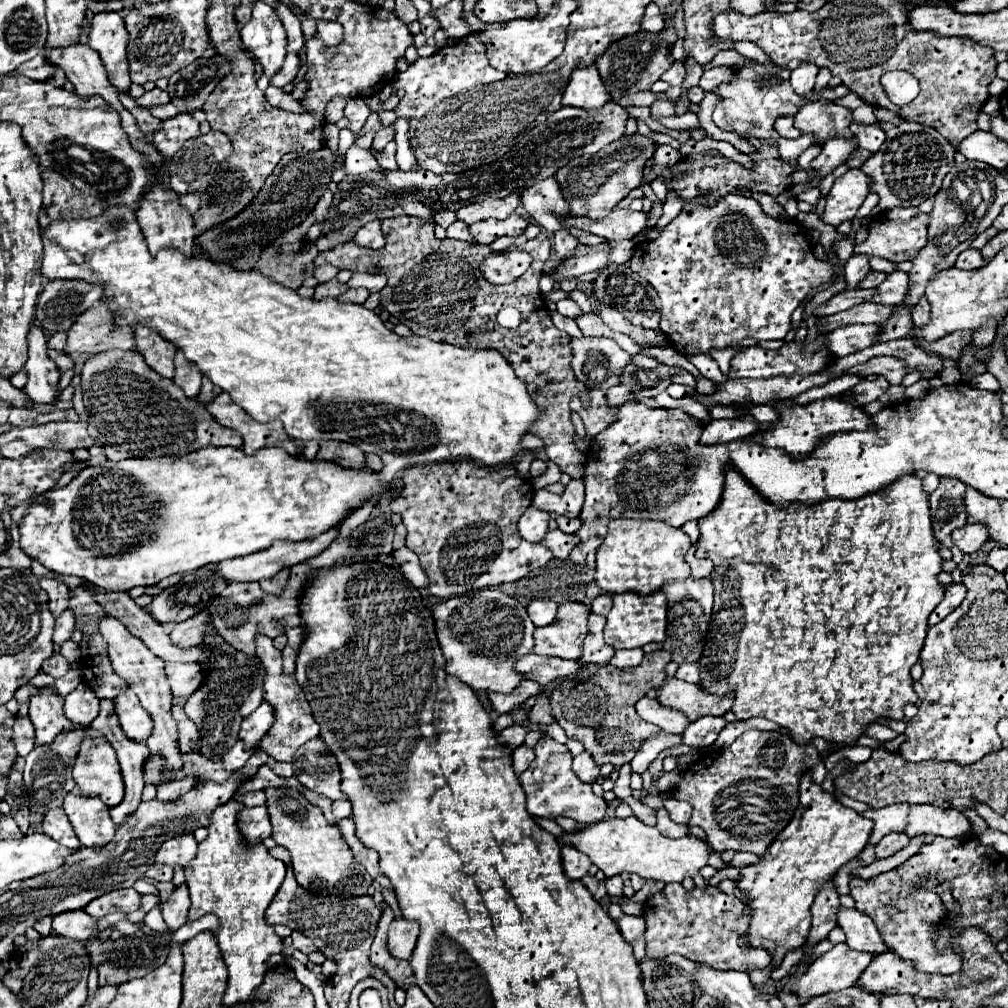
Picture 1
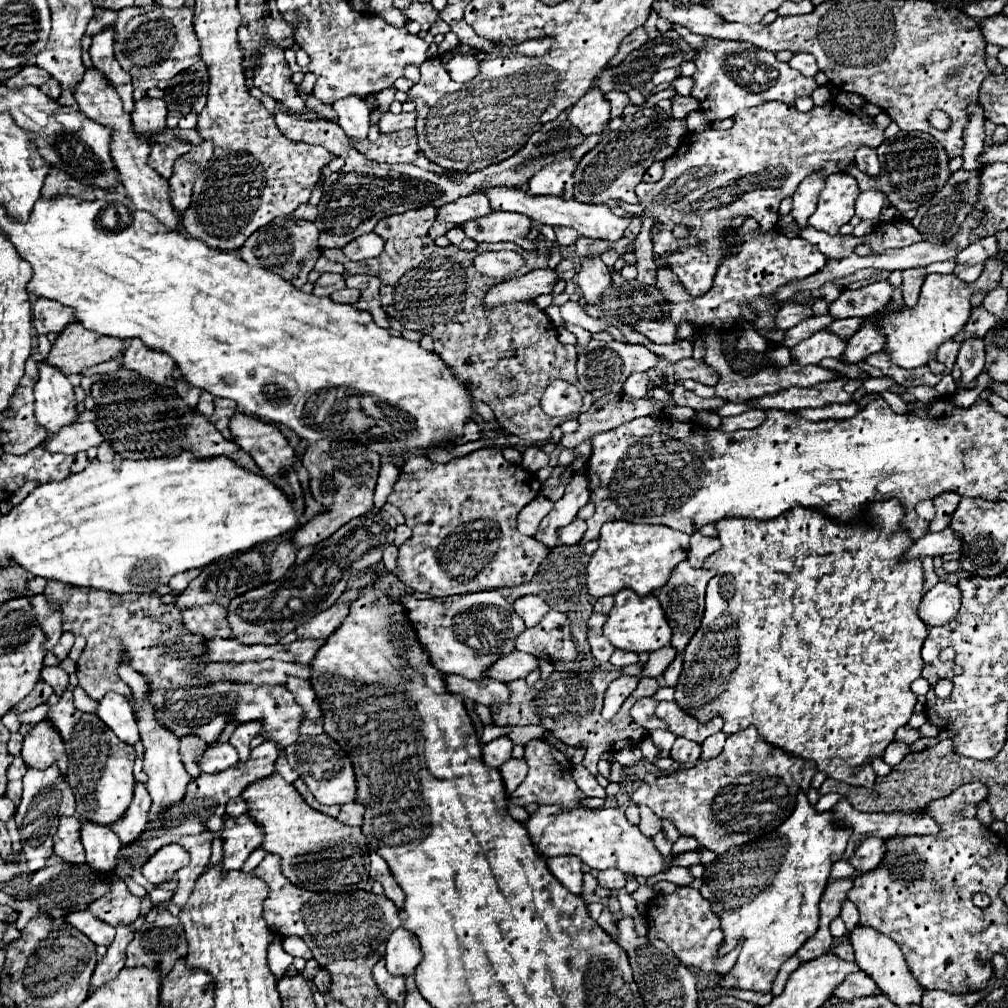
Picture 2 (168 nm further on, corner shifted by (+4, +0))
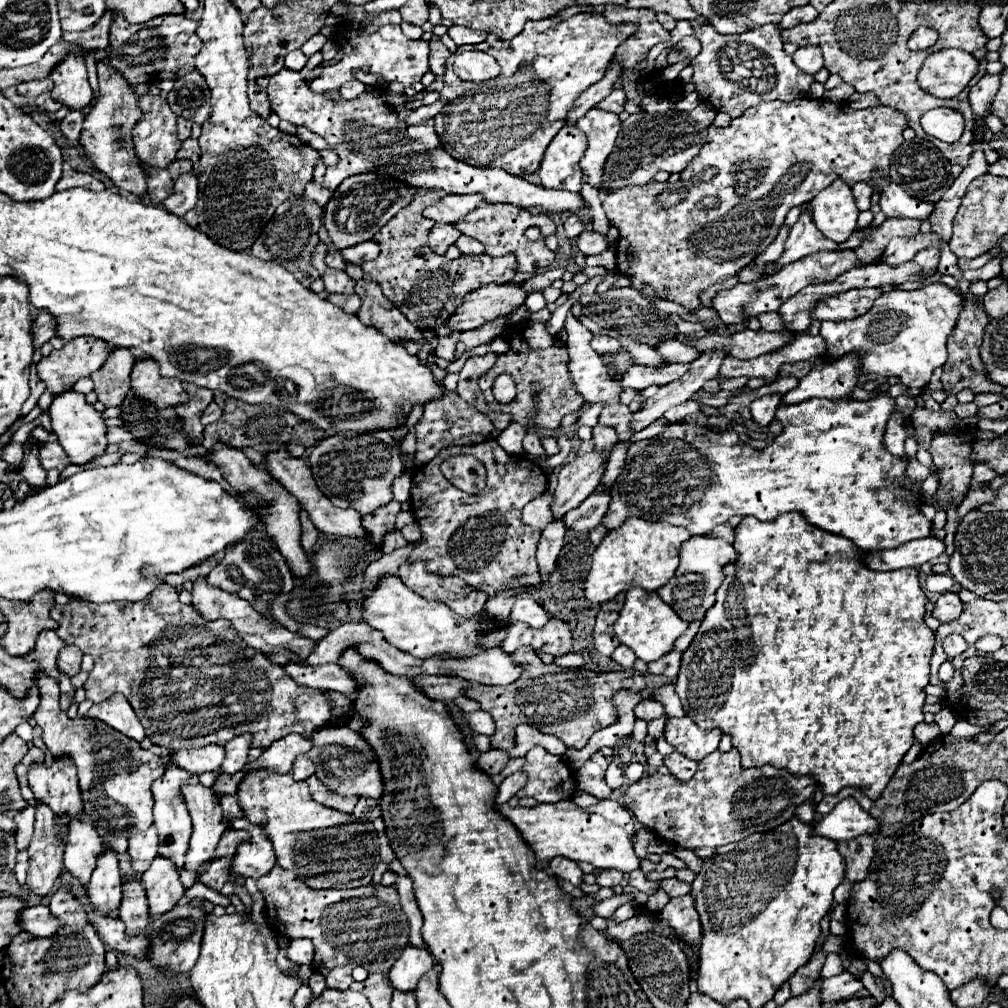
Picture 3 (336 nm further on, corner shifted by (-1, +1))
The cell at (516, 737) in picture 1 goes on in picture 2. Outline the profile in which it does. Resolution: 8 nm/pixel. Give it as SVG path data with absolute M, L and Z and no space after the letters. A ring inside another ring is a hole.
M503 735L493 739L491 743L483 745L483 761L487 767L501 767L509 757L511 757L511 749L513 749L513 741Z

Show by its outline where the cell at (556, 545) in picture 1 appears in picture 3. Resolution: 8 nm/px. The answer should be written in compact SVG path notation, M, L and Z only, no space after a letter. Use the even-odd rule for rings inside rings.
M610 492L590 494L580 504L580 508L574 508L572 512L568 512L568 516L564 516L564 524L576 532L588 532L600 524L600 520L608 512L608 504L610 504Z

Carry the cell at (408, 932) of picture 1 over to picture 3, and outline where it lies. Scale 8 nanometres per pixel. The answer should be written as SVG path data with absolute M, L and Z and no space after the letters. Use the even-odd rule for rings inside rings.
M408 946L404 948L402 956L394 962L390 970L390 982L392 988L400 992L414 992L418 986L418 980L434 966L432 954L426 948Z

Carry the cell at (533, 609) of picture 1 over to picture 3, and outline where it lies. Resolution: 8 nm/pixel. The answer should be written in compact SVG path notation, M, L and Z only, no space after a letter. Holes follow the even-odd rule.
M522 596L520 600L516 600L514 608L512 608L512 622L526 622L532 628L540 628L550 620L550 614L530 596Z

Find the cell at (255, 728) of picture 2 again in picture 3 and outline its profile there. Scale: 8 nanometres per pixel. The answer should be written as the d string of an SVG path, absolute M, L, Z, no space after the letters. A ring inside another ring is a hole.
M236 736L232 738L224 748L226 748L226 758L220 766L222 774L236 774L240 770L244 770L246 762L248 762L248 750L250 750L250 740L252 736Z

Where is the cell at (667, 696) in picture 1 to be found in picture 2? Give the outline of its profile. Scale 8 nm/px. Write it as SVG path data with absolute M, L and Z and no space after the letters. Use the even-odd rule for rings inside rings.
M659 701L655 713L657 717L663 717L663 721L667 721L671 733L699 743L703 743L709 735L717 733L723 727L723 719L719 715L715 715L707 723L699 723L695 717L685 713L675 701Z

